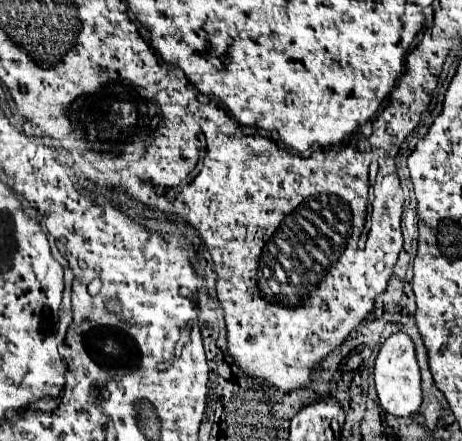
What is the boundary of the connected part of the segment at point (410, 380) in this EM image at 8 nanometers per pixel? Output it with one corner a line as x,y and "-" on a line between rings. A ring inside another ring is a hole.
405,332
391,334
381,346
375,360
375,386
381,406
393,416
411,416
421,406
421,374
413,342

